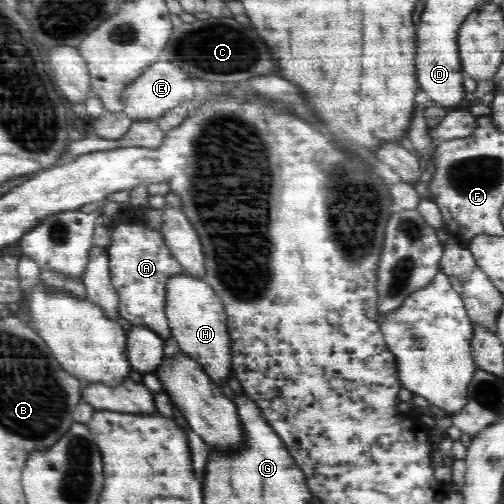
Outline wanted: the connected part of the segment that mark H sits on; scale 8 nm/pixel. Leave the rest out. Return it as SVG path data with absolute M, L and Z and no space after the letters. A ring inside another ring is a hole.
M186 273L173 275L167 285L167 313L172 336L181 352L195 360L216 384L228 384L232 374L232 349L223 302L206 282Z

